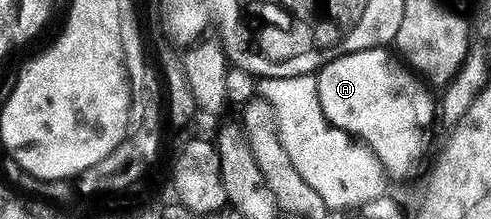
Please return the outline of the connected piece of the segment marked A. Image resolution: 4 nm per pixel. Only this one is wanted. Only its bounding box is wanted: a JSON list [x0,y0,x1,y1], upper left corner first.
[317,49,437,179]

